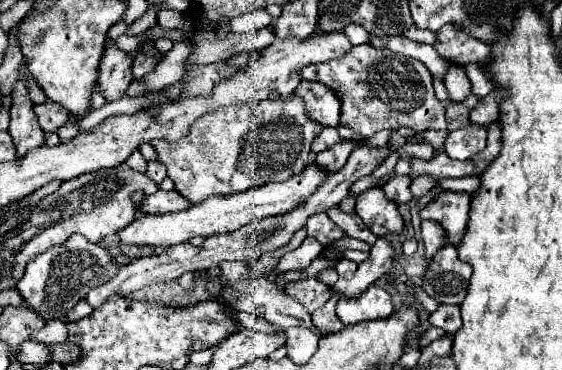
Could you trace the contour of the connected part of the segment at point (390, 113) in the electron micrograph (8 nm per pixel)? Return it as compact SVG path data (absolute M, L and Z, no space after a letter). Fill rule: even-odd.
M363 43L353 47L343 59L303 67L301 77L327 83L339 93L343 99L341 125L351 127L359 137L371 137L379 129L397 127L409 127L413 131L443 129L445 105L435 97L433 75L413 57Z

